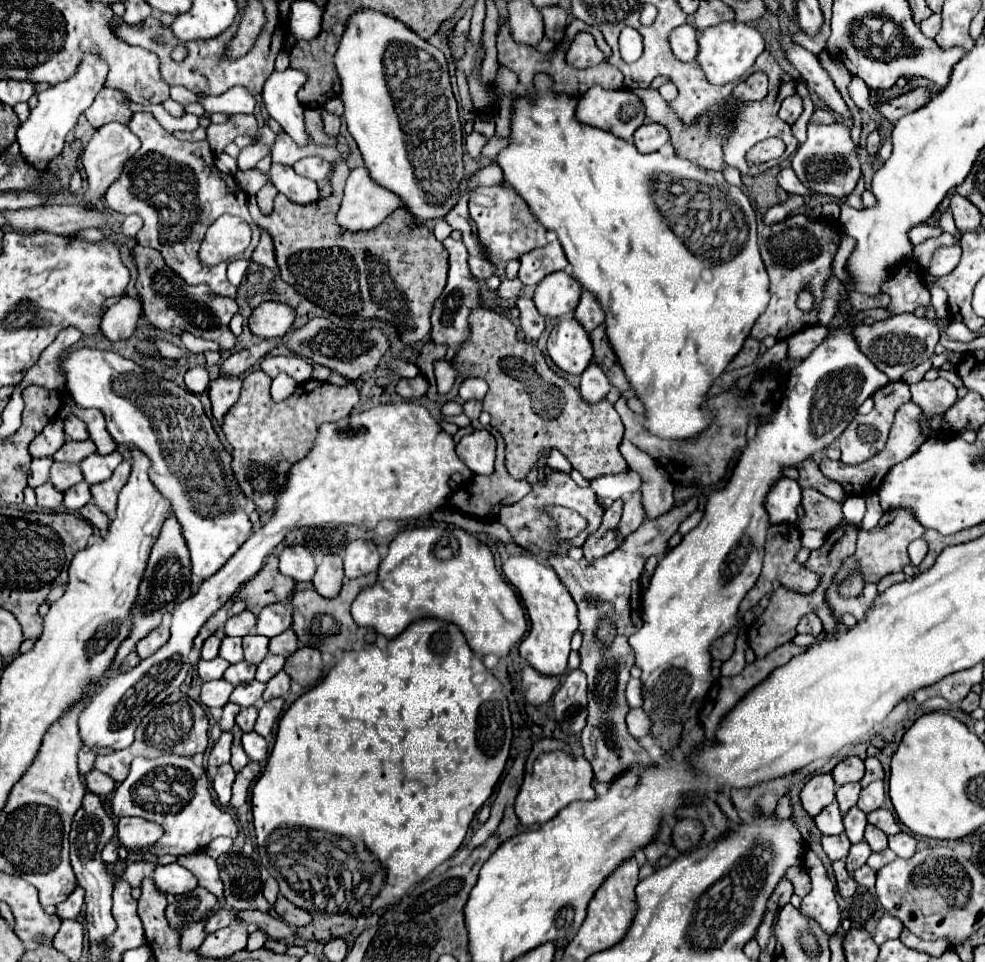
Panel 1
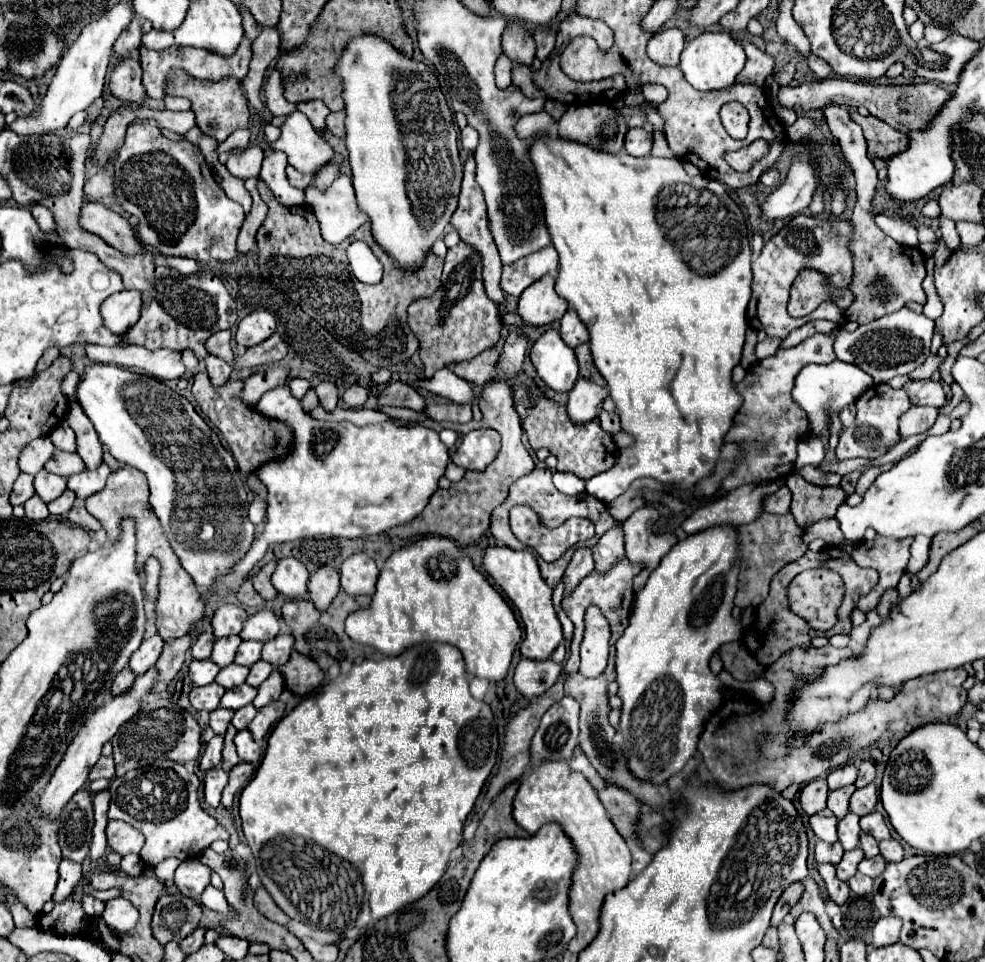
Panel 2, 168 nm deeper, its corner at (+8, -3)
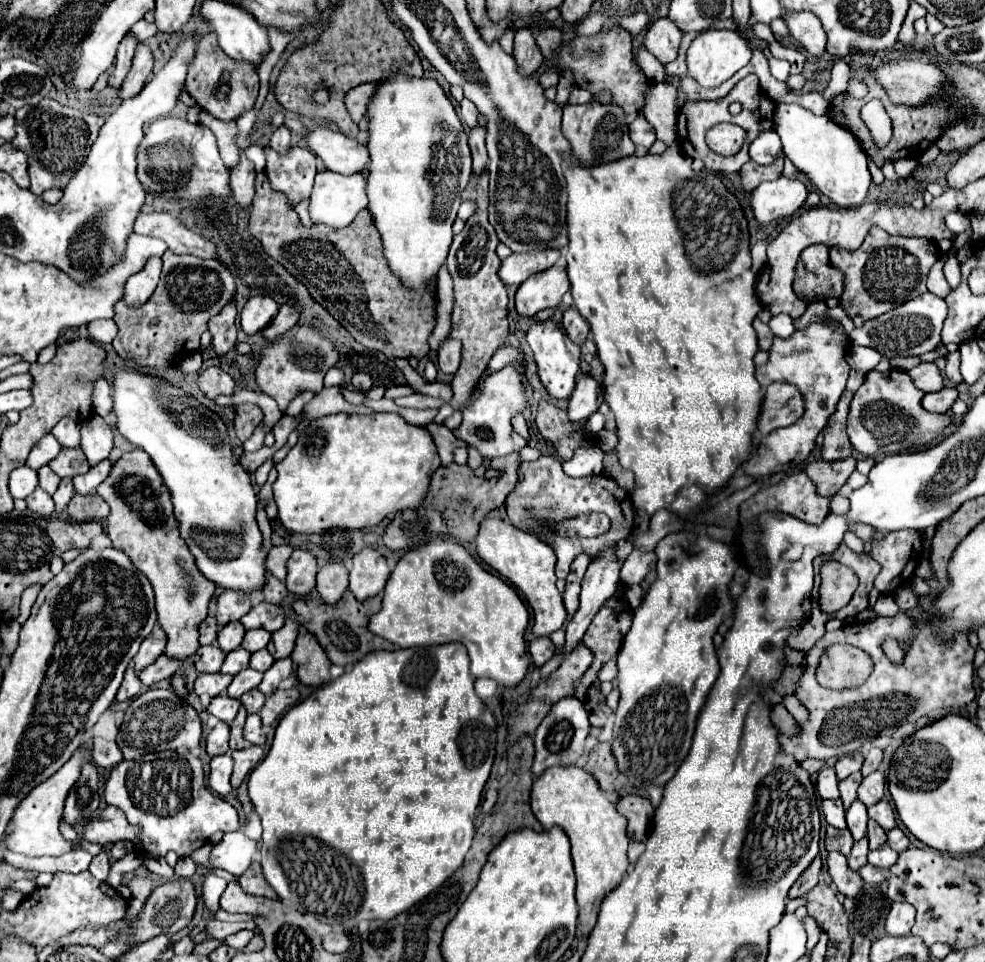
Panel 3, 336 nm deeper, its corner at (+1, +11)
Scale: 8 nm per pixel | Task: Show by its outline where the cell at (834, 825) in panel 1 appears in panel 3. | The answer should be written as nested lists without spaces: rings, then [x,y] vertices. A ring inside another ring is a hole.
[[[840,798],[838,800],[824,800],[822,802],[822,812],[824,812],[824,818],[830,826],[846,828],[846,818],[844,818],[846,810],[844,810]]]

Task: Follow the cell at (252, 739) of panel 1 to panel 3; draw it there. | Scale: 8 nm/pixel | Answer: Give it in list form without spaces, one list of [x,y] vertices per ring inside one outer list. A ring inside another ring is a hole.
[[[248,714],[246,724],[244,724],[244,738],[246,738],[246,742],[250,742],[250,744],[264,746],[266,736],[264,736],[264,732],[262,732],[262,722],[260,722],[260,716],[258,716],[258,714]]]

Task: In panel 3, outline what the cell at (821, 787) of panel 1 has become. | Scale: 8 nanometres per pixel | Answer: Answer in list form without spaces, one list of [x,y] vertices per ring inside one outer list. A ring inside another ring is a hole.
[[[822,768],[818,772],[816,790],[822,798],[838,798],[838,778],[834,768]]]

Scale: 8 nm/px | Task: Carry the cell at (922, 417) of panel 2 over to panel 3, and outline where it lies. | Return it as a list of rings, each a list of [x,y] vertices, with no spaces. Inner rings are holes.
[[[942,388],[938,392],[926,394],[922,400],[922,406],[930,412],[948,412],[952,404],[958,400],[958,390],[956,388]]]

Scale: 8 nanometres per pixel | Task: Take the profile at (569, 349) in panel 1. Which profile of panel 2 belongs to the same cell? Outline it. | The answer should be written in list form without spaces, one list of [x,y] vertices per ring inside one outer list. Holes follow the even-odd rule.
[[[547,330],[531,348],[531,362],[545,380],[557,392],[569,392],[579,376],[579,364],[575,350],[569,348],[563,340],[559,330]]]

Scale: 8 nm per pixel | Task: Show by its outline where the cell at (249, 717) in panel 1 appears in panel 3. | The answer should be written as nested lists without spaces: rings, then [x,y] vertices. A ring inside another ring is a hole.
[[[250,690],[248,694],[244,694],[244,696],[240,698],[240,702],[242,702],[244,708],[248,710],[248,714],[258,712],[258,710],[264,706],[264,700],[266,700],[266,696],[264,696],[260,690]]]

